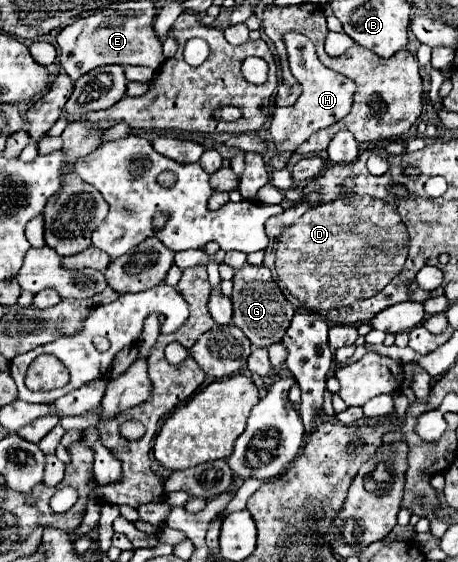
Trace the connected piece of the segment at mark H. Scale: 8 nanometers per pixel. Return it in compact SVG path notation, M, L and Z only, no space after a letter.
M294 31L284 33L284 43L286 43L290 71L298 79L302 93L300 93L300 97L294 105L274 109L270 133L272 133L272 139L274 139L276 151L294 153L296 147L302 145L314 131L330 127L350 113L356 85L354 85L352 79L344 77L342 73L336 73L336 71L324 67L322 61L318 59L316 51L314 51L314 43L306 35L294 33Z

